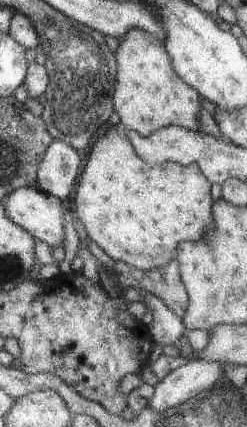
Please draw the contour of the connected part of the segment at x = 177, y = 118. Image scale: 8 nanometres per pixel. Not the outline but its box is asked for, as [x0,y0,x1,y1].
[115,30,201,137]

